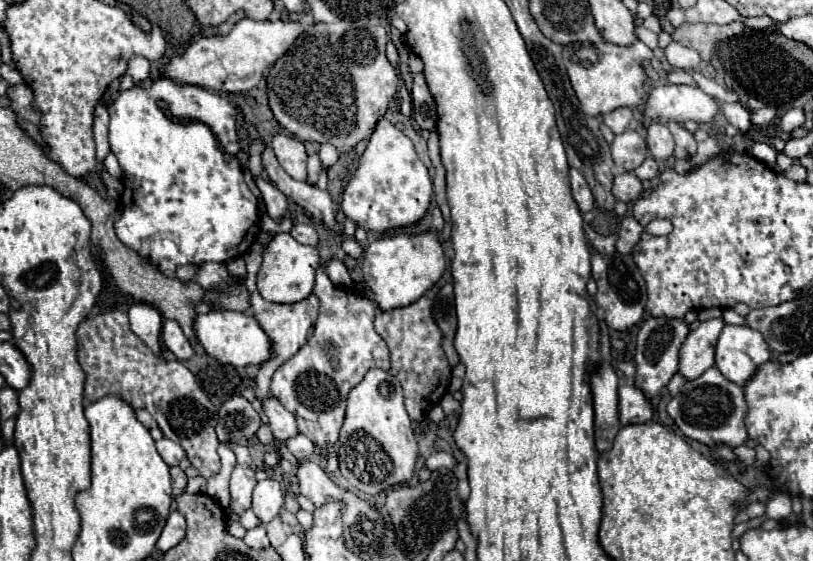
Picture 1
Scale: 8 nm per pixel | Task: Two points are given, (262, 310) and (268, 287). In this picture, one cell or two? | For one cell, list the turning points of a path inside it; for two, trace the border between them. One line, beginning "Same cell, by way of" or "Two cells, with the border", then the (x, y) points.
Two cells, with the border (265, 248), (263, 264), (261, 264), (259, 274), (257, 274), (257, 290), (259, 290), (259, 294), (265, 300), (279, 304), (294, 304), (307, 298)

